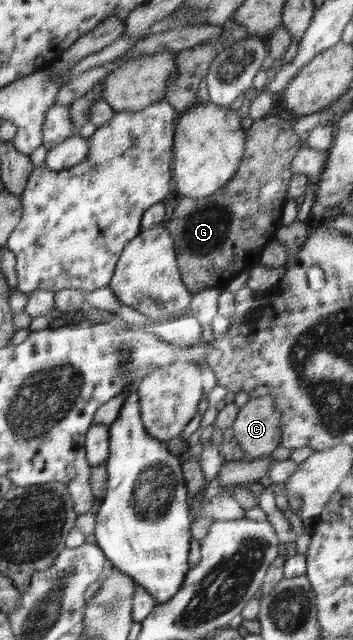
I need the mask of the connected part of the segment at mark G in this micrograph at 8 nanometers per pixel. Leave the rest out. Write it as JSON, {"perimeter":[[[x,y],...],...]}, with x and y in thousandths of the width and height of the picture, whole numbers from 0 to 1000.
{"perimeter":[[[773,177],[720,189],[694,205],[697,231],[663,278],[623,294],[620,300],[584,309],[504,308],[504,320],[467,356],[487,369],[504,420],[541,461],[609,448],[646,430],[666,434],[720,420],[720,416],[734,413],[751,386],[779,372],[785,358],[796,353],[793,344],[813,314],[816,289],[830,273],[822,253],[839,244],[839,238],[861,228],[827,197],[824,184]]]}

